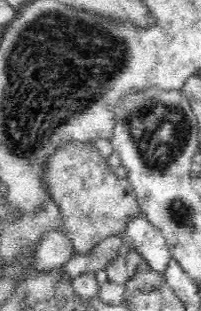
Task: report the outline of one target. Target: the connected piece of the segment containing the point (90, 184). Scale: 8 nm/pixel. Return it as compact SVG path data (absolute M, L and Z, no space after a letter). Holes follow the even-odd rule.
M69 143L67 147L61 147L61 152L56 151L51 160L47 160L47 166L44 183L63 212L65 235L69 236L77 255L89 255L104 238L125 231L127 218L143 215L135 190L117 176L115 180L109 180L113 177L109 174L113 174L114 169L97 149L81 143ZM65 170L71 170L71 174Z

